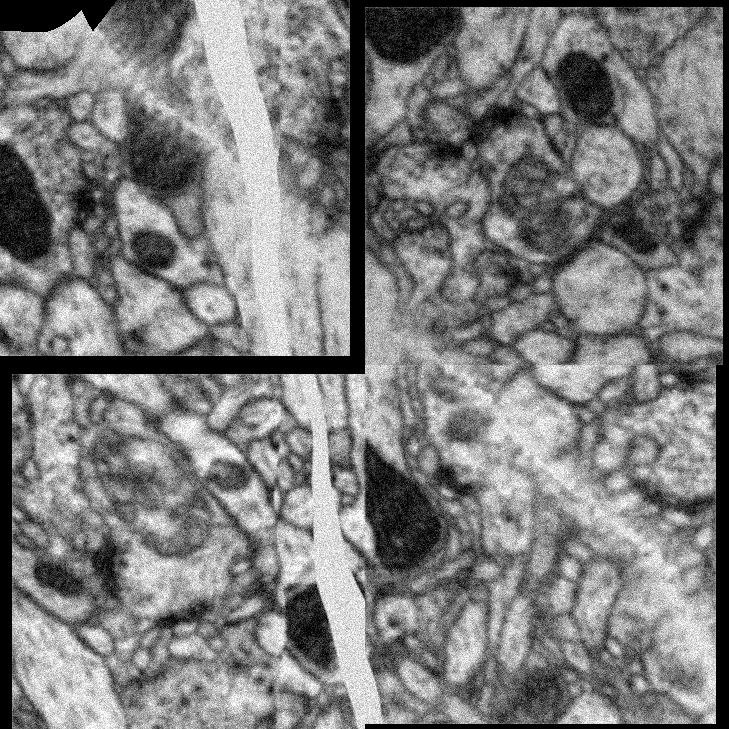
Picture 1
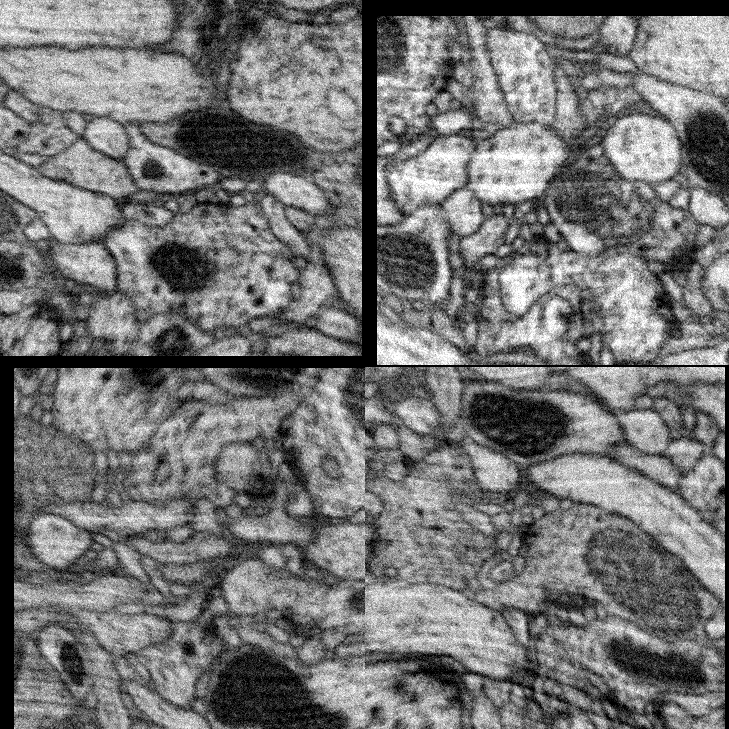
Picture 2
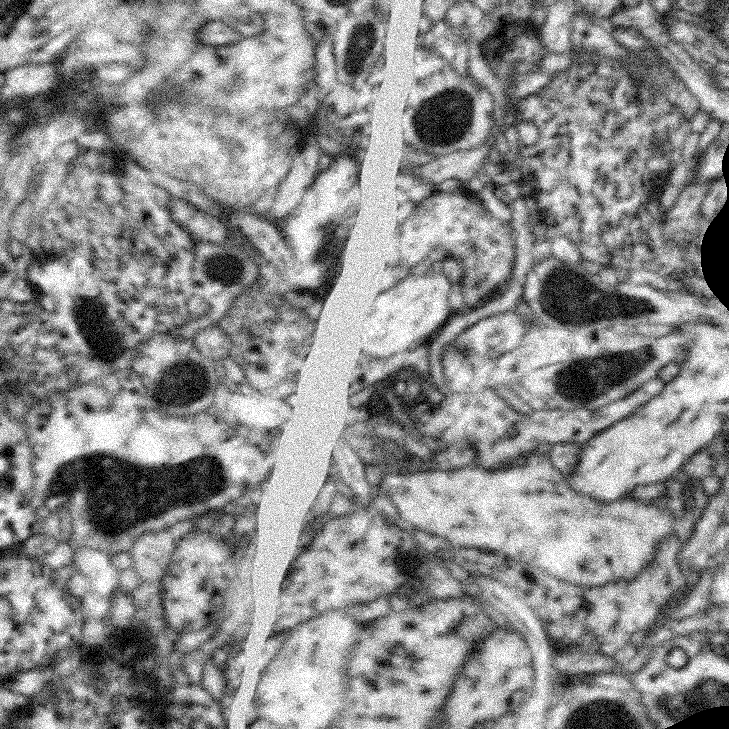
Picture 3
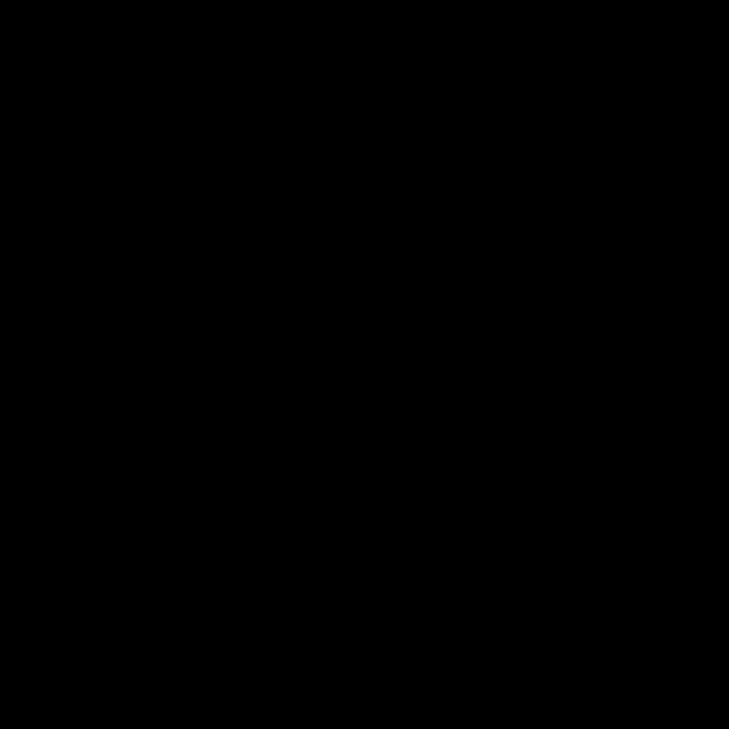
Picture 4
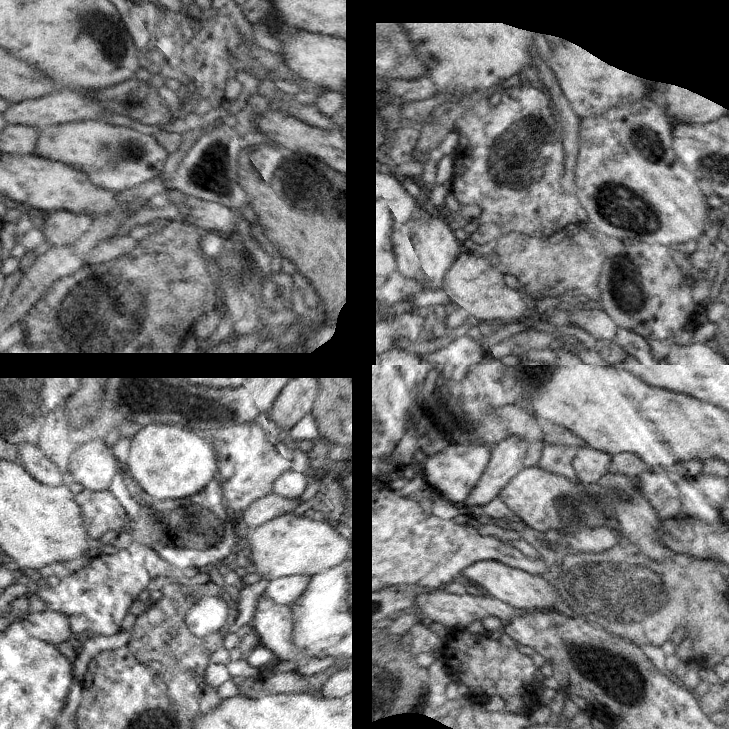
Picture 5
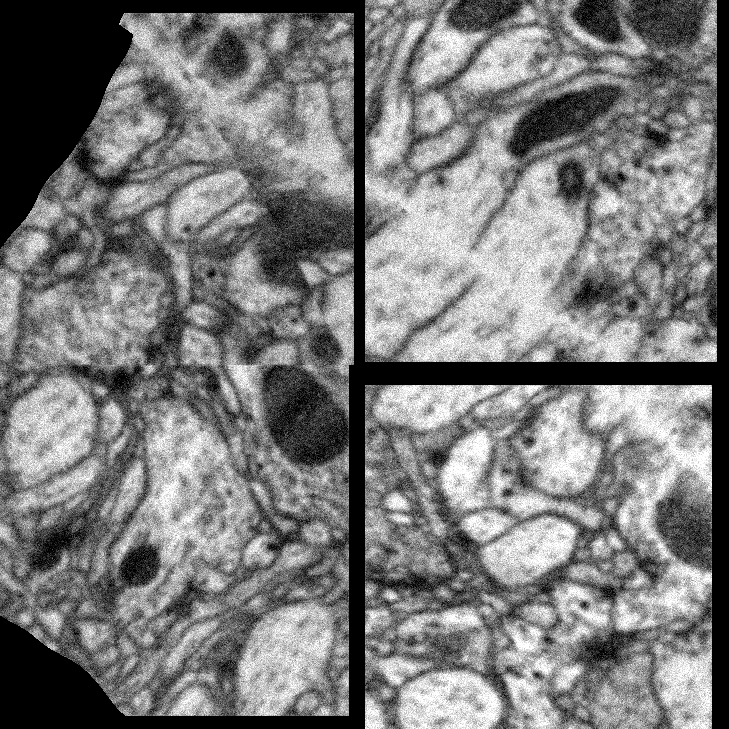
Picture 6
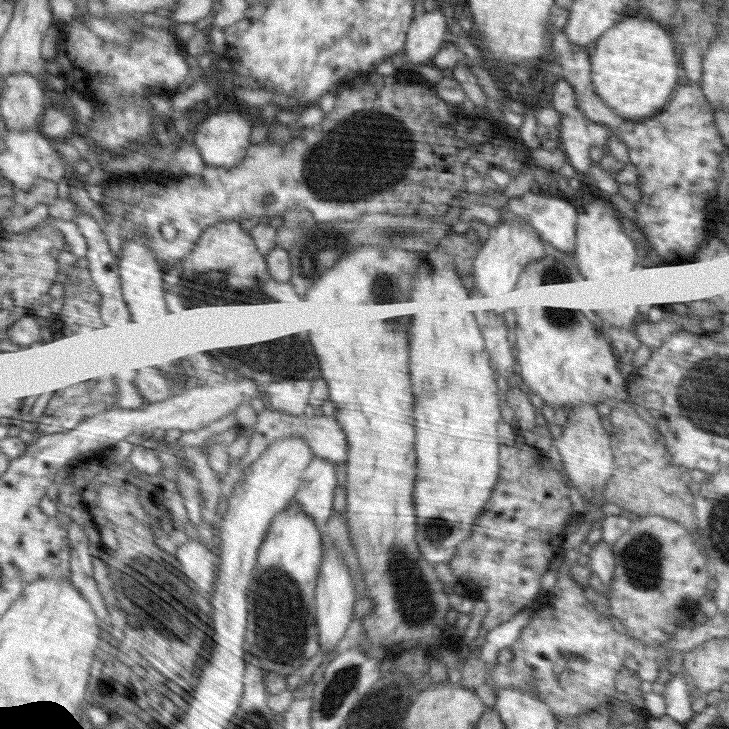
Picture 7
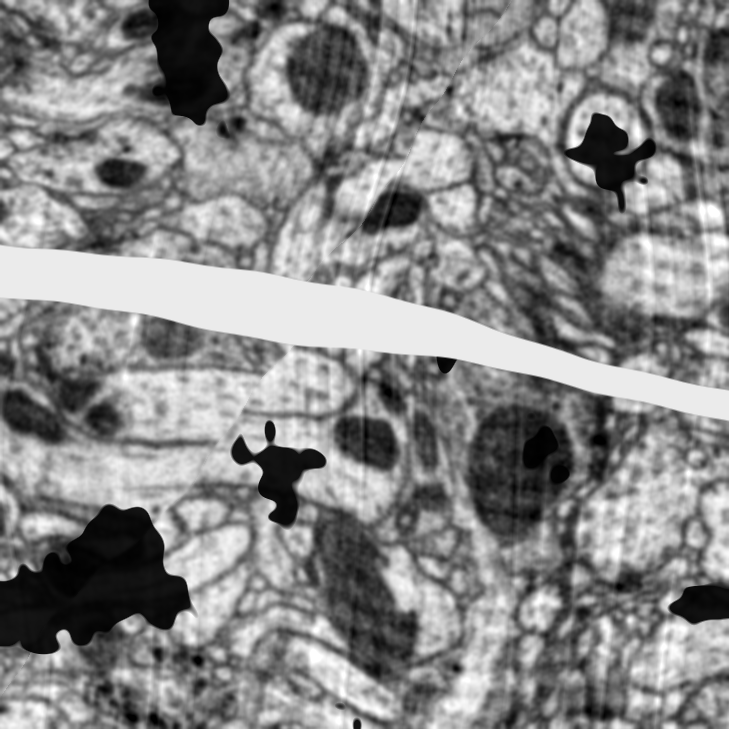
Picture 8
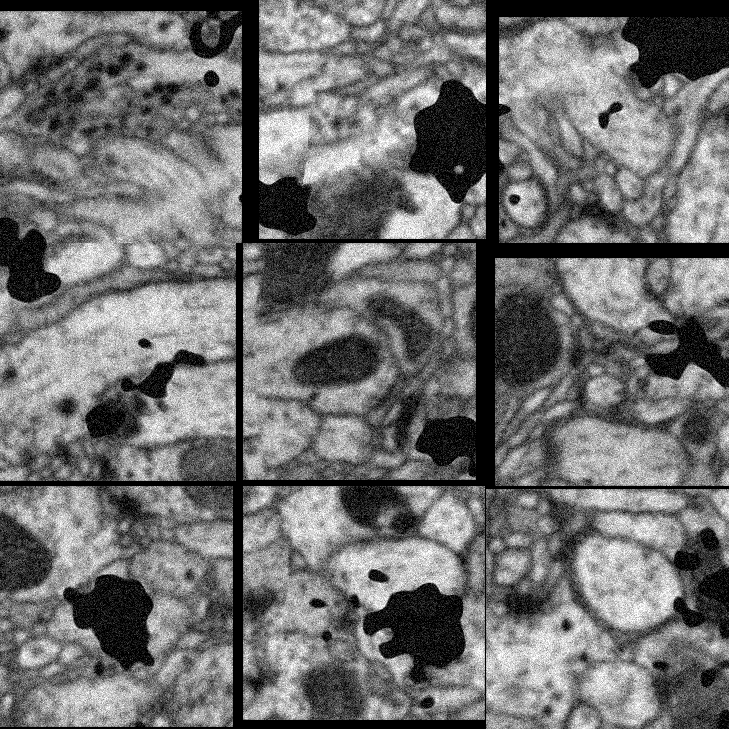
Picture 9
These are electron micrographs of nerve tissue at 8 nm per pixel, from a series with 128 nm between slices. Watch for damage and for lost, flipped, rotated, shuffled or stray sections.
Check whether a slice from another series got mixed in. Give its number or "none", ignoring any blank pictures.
3

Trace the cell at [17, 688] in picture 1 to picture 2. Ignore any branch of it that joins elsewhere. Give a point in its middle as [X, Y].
[485, 717]

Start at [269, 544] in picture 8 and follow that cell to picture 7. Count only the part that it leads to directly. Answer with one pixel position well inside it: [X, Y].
[322, 434]

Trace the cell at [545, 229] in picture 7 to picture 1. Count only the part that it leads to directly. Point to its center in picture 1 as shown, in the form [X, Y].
[544, 348]

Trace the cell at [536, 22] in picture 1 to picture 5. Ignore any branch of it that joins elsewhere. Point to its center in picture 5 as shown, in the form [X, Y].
[42, 469]

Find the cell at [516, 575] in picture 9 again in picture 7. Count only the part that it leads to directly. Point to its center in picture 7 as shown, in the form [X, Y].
[576, 133]

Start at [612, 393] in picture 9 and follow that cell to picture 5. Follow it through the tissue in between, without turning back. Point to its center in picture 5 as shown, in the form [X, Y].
[52, 627]

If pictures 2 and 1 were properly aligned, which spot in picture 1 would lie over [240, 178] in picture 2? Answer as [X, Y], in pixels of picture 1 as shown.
[122, 159]

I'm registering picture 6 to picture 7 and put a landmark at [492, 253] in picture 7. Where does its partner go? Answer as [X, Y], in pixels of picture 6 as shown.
[456, 452]

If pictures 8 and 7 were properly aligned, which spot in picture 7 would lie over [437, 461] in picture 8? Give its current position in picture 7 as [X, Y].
[372, 227]

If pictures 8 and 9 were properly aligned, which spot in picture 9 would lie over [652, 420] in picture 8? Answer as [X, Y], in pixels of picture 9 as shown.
[627, 369]

